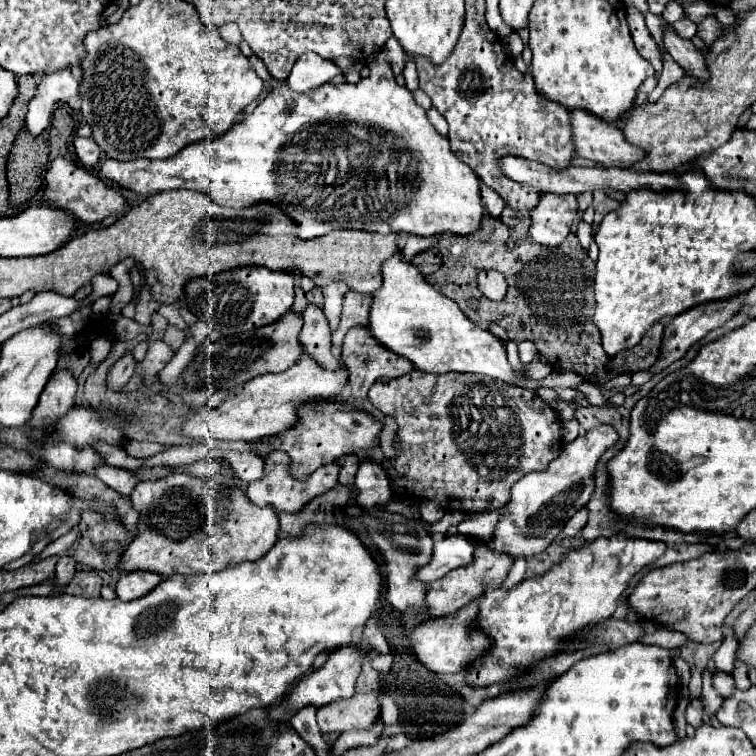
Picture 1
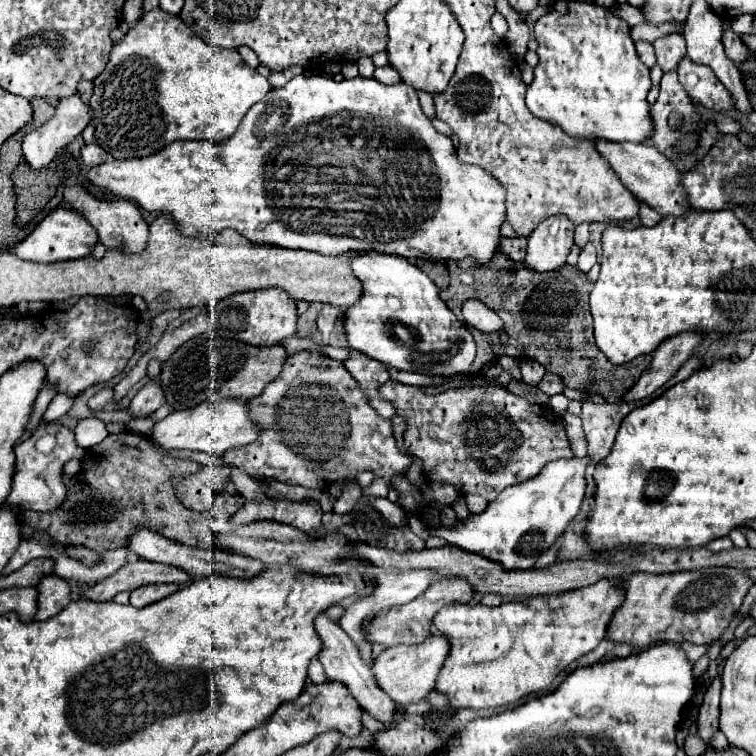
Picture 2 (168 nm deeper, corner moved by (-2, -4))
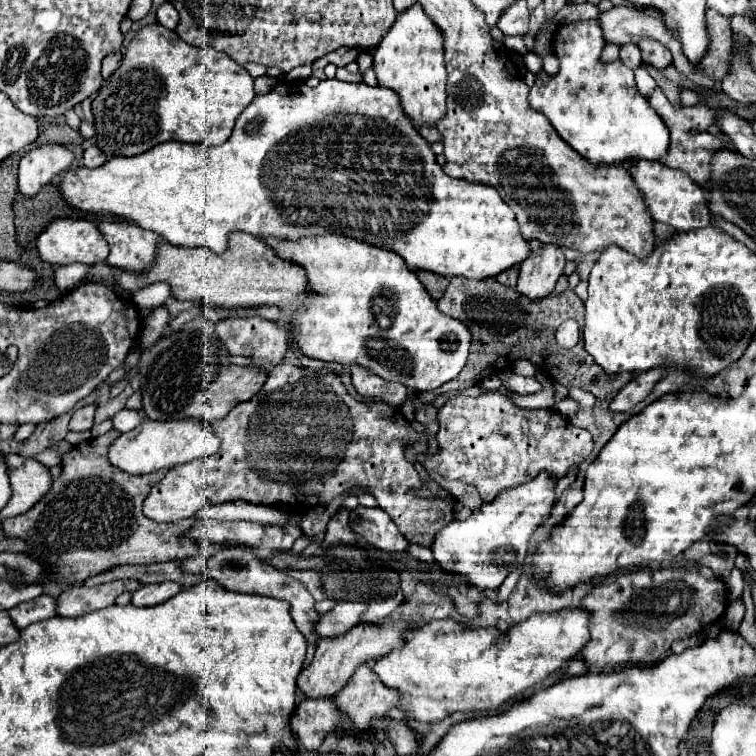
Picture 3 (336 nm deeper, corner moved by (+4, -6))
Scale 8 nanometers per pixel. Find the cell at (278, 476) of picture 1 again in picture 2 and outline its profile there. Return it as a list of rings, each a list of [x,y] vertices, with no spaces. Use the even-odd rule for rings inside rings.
[[[264,500],[262,504],[244,504],[236,514],[230,516],[234,524],[250,524],[258,520],[280,522],[298,528],[304,534],[312,534],[320,528],[322,510],[316,502],[290,502],[290,500]]]

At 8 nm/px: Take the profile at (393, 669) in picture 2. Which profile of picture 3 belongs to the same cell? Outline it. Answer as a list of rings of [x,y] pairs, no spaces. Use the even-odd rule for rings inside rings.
[[[370,664],[358,666],[354,678],[338,692],[336,704],[352,720],[352,728],[360,732],[370,732],[370,720],[384,716],[390,708],[396,708],[402,694],[398,690],[390,690],[378,682]]]

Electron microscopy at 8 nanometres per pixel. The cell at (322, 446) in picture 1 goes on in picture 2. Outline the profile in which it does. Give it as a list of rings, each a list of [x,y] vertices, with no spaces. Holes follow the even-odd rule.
[[[306,350],[296,352],[286,358],[280,376],[264,388],[264,392],[248,402],[250,420],[260,428],[260,436],[236,450],[228,450],[222,454],[222,464],[206,464],[200,466],[196,474],[186,478],[174,478],[172,484],[176,488],[176,496],[180,502],[194,512],[208,512],[214,506],[214,500],[220,492],[224,492],[226,484],[231,480],[230,468],[242,468],[250,478],[274,478],[284,484],[304,486],[304,488],[326,488],[336,480],[344,480],[354,476],[356,472],[370,470],[376,478],[392,478],[398,474],[406,474],[412,458],[400,454],[394,434],[392,422],[382,418],[368,402],[368,396],[358,388],[356,380],[352,380],[350,372],[342,362],[332,358],[322,358],[320,354],[310,354]]]

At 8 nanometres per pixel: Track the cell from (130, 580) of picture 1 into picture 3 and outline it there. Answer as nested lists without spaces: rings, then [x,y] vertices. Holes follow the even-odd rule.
[[[160,582],[160,584],[144,584],[136,592],[132,592],[134,606],[156,606],[166,602],[168,598],[180,592],[180,584],[176,582]]]

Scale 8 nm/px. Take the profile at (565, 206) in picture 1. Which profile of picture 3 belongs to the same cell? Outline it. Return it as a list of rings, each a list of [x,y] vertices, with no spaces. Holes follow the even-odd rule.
[[[542,244],[540,250],[532,250],[530,258],[520,264],[520,276],[518,276],[518,292],[526,294],[528,298],[544,298],[548,296],[560,274],[564,272],[566,256],[562,252],[562,246],[558,244]]]

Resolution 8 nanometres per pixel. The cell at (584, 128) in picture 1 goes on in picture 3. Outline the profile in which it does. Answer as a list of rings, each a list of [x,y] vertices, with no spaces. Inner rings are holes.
[[[638,158],[638,162],[622,162],[622,166],[630,172],[634,184],[644,194],[644,202],[654,220],[674,226],[676,230],[696,230],[710,224],[710,210],[706,204],[706,192],[702,186],[692,182],[686,172],[664,166],[662,162],[646,162]]]

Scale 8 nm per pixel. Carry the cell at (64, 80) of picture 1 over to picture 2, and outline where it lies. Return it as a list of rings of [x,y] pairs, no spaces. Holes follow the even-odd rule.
[[[70,96],[64,100],[58,100],[56,106],[56,116],[52,120],[48,120],[44,126],[32,130],[30,134],[26,134],[24,142],[22,142],[22,154],[24,154],[24,162],[32,168],[32,170],[42,170],[46,168],[64,148],[68,148],[74,138],[78,134],[82,134],[82,130],[88,126],[90,118],[88,118],[88,106],[80,100],[80,96]]]

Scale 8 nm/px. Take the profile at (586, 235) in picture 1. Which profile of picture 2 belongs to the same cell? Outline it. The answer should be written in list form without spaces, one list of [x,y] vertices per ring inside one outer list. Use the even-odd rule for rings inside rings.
[[[588,242],[588,244],[582,248],[582,252],[580,252],[578,268],[580,268],[580,272],[588,274],[588,272],[590,272],[590,268],[592,268],[594,264],[596,264],[596,248],[594,248],[594,244],[592,244],[592,242]]]

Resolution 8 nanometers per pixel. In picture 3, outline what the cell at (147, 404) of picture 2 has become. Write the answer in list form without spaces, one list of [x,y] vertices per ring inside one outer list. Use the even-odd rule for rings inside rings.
[[[124,408],[124,410],[120,410],[120,412],[112,418],[112,424],[114,424],[114,428],[116,428],[118,432],[130,432],[130,430],[134,430],[142,420],[144,420],[142,410]]]

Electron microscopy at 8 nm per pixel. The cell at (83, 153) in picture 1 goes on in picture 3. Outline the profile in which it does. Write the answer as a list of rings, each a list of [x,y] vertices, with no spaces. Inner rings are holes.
[[[88,146],[86,150],[84,150],[84,156],[82,156],[82,160],[84,160],[84,166],[88,166],[88,168],[96,168],[96,166],[102,166],[104,162],[106,162],[106,154],[98,148],[98,146]]]

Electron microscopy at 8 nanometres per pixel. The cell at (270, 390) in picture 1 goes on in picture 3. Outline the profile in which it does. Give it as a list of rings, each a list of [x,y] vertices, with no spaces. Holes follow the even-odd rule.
[[[198,418],[190,420],[144,420],[144,424],[136,426],[134,430],[122,434],[108,452],[108,458],[114,466],[120,470],[126,470],[128,474],[148,474],[156,472],[160,468],[178,466],[196,458],[212,456],[220,450],[220,438]]]

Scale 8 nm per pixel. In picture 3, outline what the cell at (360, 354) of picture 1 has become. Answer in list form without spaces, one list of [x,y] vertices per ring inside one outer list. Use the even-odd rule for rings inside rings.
[[[352,366],[350,368],[352,374],[352,384],[356,388],[356,392],[360,396],[370,396],[370,398],[380,398],[390,394],[390,406],[398,406],[394,402],[404,402],[406,396],[406,388],[402,388],[400,384],[394,382],[386,382],[382,378],[378,378],[376,374],[372,374],[370,370],[362,368],[362,366]]]

